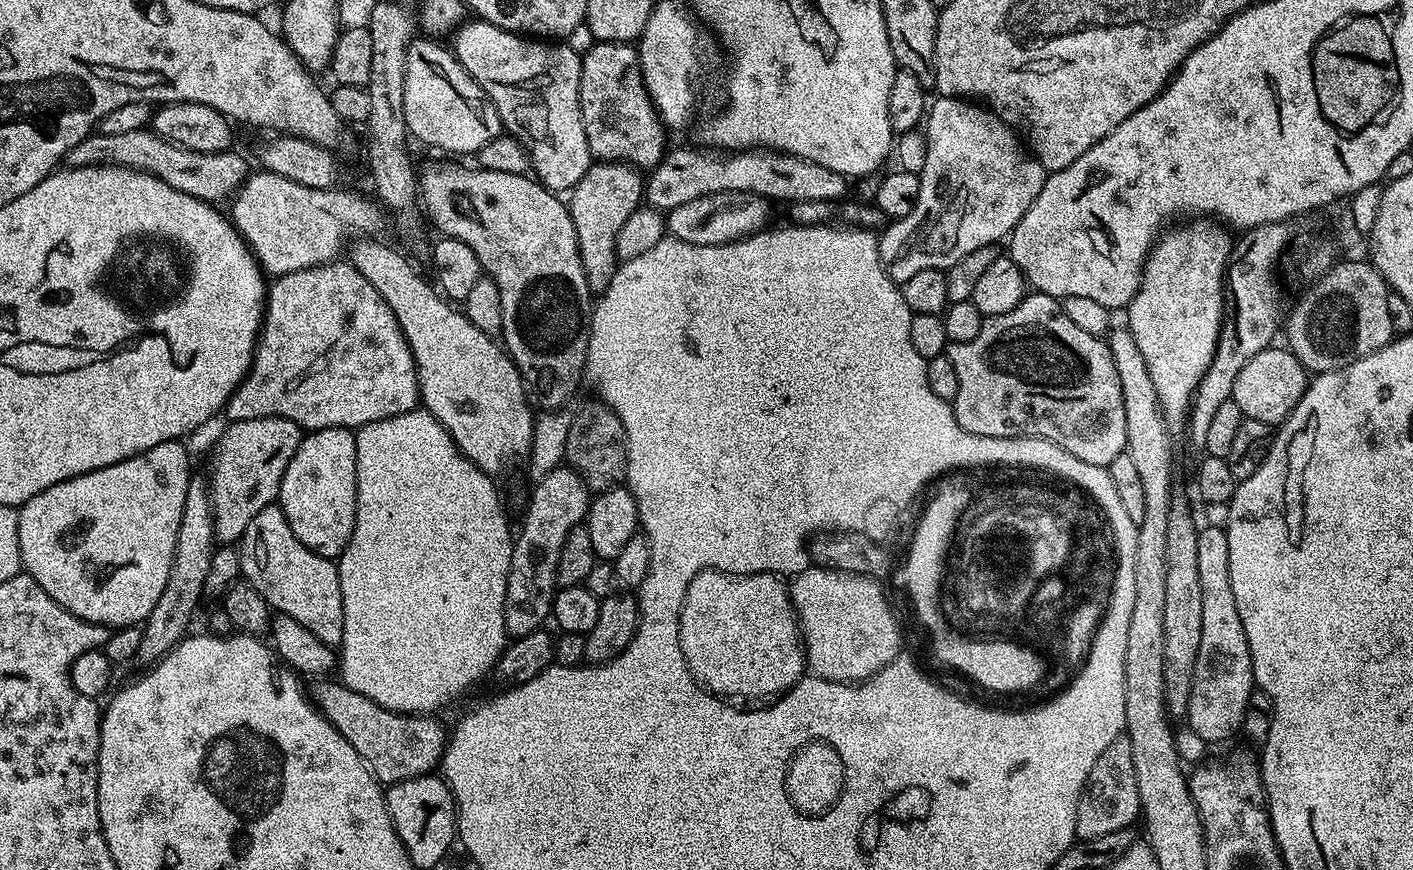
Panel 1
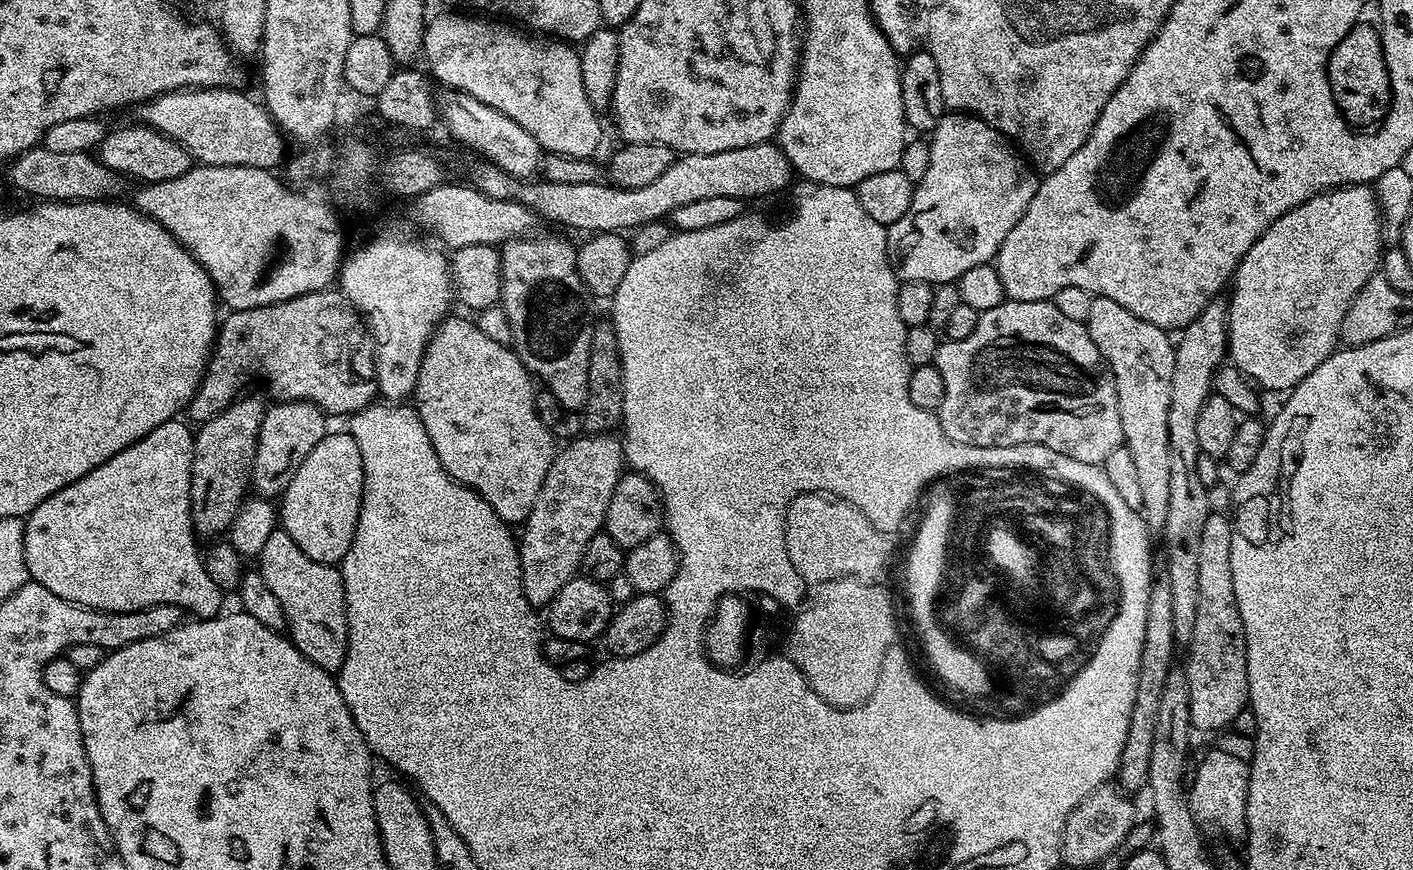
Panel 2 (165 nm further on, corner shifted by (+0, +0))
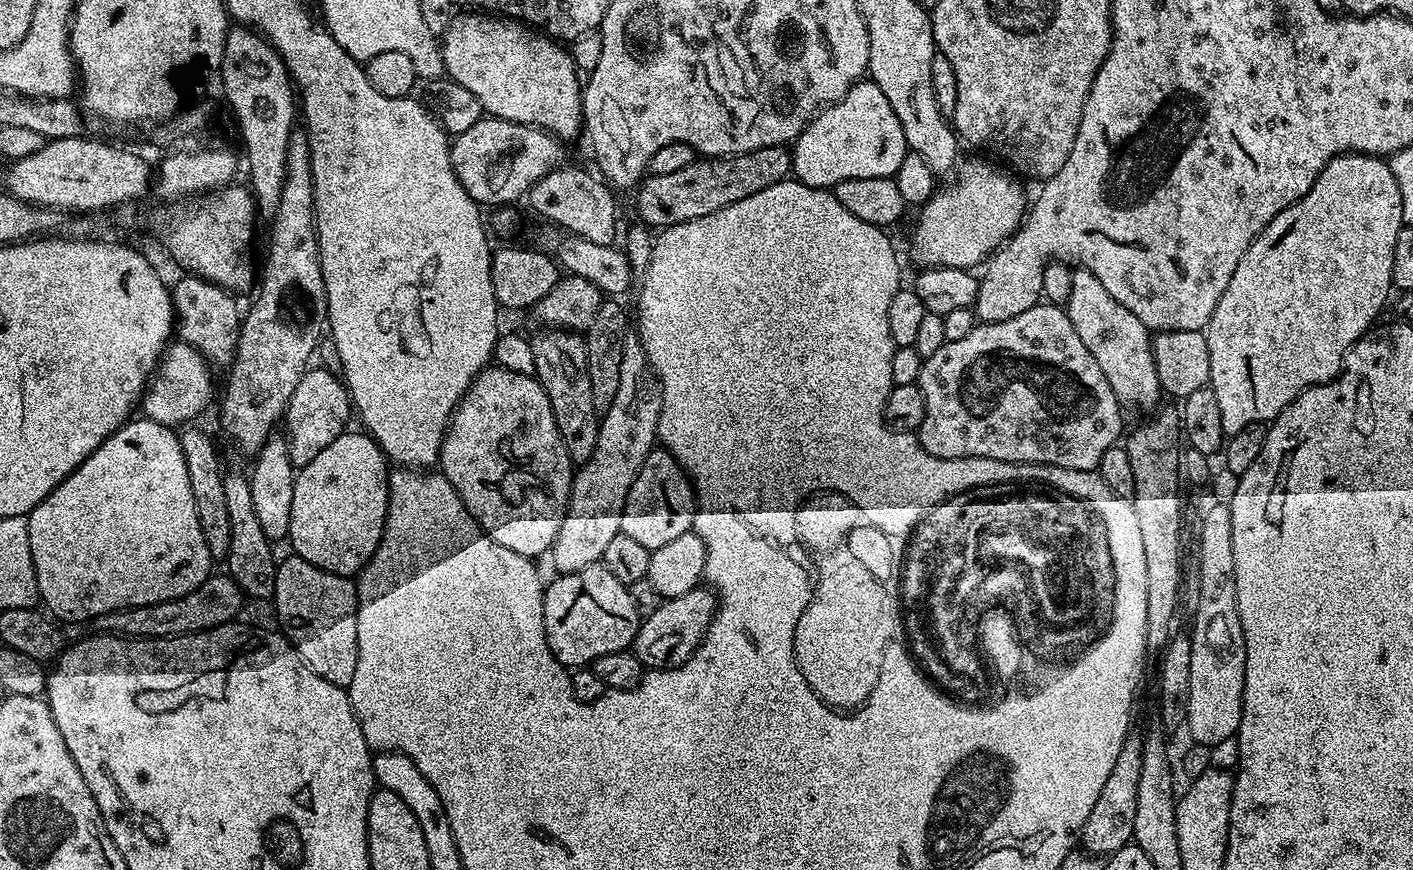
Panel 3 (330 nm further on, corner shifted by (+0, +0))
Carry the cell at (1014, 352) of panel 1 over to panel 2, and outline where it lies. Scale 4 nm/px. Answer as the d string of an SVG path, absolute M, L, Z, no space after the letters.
M1005 299L1003 304L994 306L994 310L980 313L978 326L974 326L974 334L970 334L970 338L945 339L941 342L936 351L934 363L938 374L942 374L942 382L946 385L946 398L942 398L942 406L938 410L940 430L943 436L950 438L956 444L978 446L979 448L1037 444L1038 446L1050 446L1050 450L1054 450L1058 454L1066 454L1066 458L1098 465L1103 465L1106 457L1123 445L1124 435L1122 434L1122 418L1118 414L1116 383L1111 370L1108 369L1108 363L1102 358L1098 346L1094 346L1094 338L1090 338L1087 323L1079 324L1070 318L1065 318L1052 300L1018 302Z

